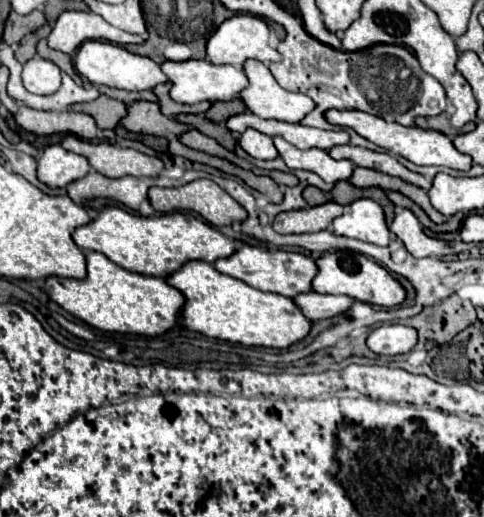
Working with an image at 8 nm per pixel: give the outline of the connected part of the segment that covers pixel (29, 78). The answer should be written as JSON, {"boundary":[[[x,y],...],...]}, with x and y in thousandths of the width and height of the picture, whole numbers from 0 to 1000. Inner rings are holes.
{"boundary":[[[66,110],[45,130],[45,161],[62,180],[107,184],[124,168],[124,133],[87,110]]]}

